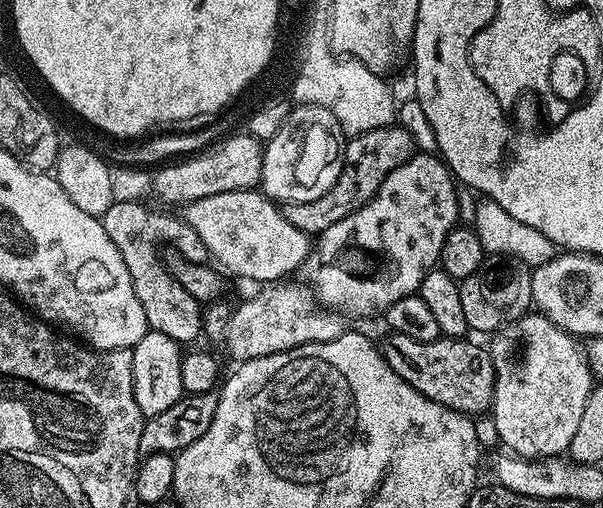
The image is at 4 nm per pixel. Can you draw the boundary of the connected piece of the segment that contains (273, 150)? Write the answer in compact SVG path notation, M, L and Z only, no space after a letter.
M318 105L293 107L278 134L264 144L259 187L269 200L281 205L322 198L322 194L338 182L338 174L342 174L345 143L344 130L330 110Z

